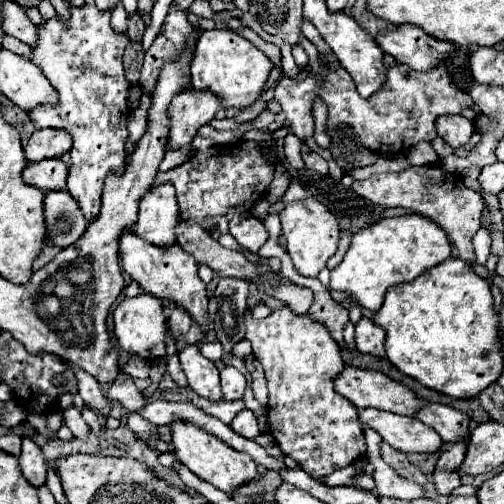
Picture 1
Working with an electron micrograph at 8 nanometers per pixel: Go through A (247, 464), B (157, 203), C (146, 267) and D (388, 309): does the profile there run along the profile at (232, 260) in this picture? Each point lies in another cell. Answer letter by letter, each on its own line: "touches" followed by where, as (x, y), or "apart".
A: apart
B: touches (174, 230)
C: touches (187, 252)
D: apart

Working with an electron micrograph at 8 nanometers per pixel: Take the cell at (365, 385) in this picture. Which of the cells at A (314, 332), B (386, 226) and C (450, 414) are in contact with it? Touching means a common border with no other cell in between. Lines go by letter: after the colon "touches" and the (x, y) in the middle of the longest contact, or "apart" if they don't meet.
A: touches (340, 393)
B: apart
C: touches (418, 408)

